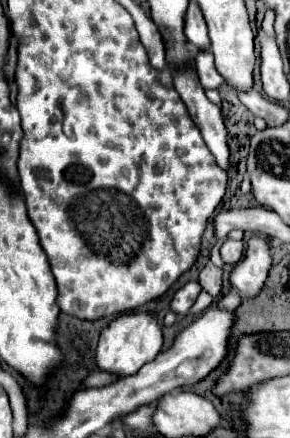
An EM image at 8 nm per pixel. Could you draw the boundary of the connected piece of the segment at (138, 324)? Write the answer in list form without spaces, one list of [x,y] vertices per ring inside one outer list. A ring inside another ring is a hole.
[[[137,311],[137,313],[123,313],[113,319],[99,337],[95,357],[101,371],[113,371],[119,377],[127,377],[137,373],[145,363],[153,361],[163,347],[163,333],[161,325],[151,311]]]

